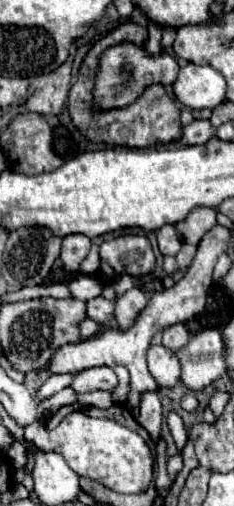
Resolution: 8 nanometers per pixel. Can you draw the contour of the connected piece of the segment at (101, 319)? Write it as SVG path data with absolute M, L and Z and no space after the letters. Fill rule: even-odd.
M95 297L95 299L87 301L87 317L101 325L111 323L113 313L115 313L115 305L113 305L113 301L107 301L105 297Z

